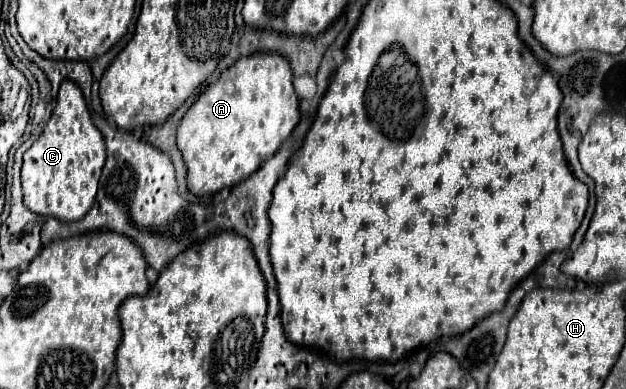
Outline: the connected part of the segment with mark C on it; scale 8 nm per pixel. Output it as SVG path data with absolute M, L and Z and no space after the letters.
M66 79L60 85L54 111L52 111L42 135L24 153L24 163L22 163L24 205L38 215L56 217L60 221L82 219L90 211L90 207L94 205L98 179L100 179L104 161L106 161L106 145L104 145L104 139L102 139L102 133L90 121L90 113L88 113L88 107L86 107L86 101L84 101L84 95L80 91L80 87L74 81Z

